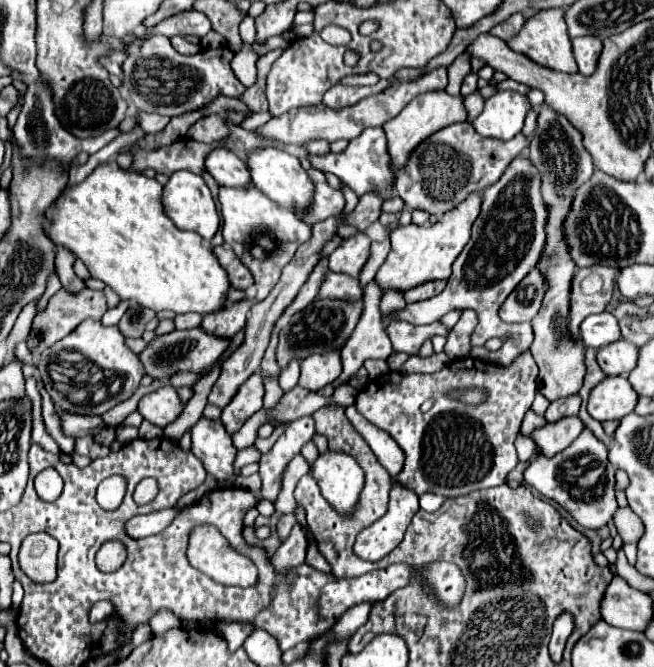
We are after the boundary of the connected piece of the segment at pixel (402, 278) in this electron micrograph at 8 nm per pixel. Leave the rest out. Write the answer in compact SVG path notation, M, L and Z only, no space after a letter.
M474 192L464 202L460 202L452 210L448 210L434 224L428 224L428 226L426 224L424 226L410 224L410 226L394 228L390 232L392 248L390 248L384 264L380 266L380 270L376 274L378 284L384 290L388 290L388 288L408 290L408 288L414 288L414 286L418 286L422 282L428 282L428 280L450 278L452 262L462 252L462 248L468 244L470 228L480 214L480 206L482 206L482 192Z

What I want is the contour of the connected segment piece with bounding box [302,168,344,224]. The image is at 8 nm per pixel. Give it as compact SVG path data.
M316 168L308 170L314 186L316 186L316 194L314 194L314 202L308 214L302 216L302 220L306 224L314 224L320 220L326 220L330 216L338 216L344 210L344 196L340 190L334 190L332 186L328 186L324 174Z

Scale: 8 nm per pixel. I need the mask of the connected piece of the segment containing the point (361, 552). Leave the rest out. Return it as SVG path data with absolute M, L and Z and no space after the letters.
M394 482L388 512L358 534L354 544L355 554L362 560L380 560L390 554L390 550L394 550L402 542L412 516L419 509L418 494Z

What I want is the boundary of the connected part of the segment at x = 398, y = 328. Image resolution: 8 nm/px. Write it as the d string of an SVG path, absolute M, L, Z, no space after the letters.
M392 322L388 326L388 336L392 340L394 352L406 352L406 354L418 354L420 346L440 334L440 336L448 336L450 328L446 328L442 322L432 322L426 326L420 326L420 332L416 332L416 326L408 324L408 322Z

